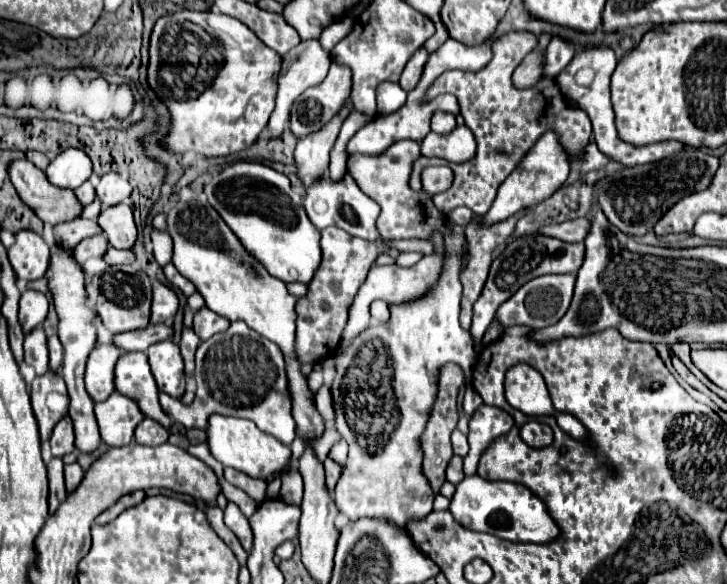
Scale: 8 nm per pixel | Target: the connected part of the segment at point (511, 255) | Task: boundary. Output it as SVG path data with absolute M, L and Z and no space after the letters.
M522 235L522 237L516 237L514 241L510 241L502 249L502 253L498 257L494 257L484 291L482 291L480 299L474 303L474 319L472 319L472 329L470 329L474 343L482 341L482 335L484 335L486 327L490 325L490 321L494 319L496 309L508 297L512 297L528 279L534 279L544 273L576 273L580 269L582 261L584 261L584 243L578 243L578 245L562 243L558 239L544 237L544 235Z

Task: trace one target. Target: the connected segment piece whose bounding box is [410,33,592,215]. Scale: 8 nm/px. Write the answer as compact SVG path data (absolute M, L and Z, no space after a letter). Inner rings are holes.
M508 33L492 43L494 59L484 69L476 73L446 71L430 87L428 97L436 97L438 93L452 93L458 97L460 113L466 119L466 125L472 129L476 143L478 143L478 153L468 163L456 165L456 163L448 163L438 157L420 157L414 163L412 177L410 177L410 187L414 191L422 189L420 173L426 165L450 165L452 167L454 171L452 187L444 193L432 195L432 203L442 215L448 215L448 211L460 205L470 207L476 215L484 215L496 197L498 185L516 169L516 165L528 153L528 149L548 129L554 129L560 135L560 143L564 145L564 149L570 153L572 159L576 155L582 155L592 134L591 121L585 111L574 109L566 103L560 89L556 87L556 81L542 77L532 89L516 89L512 85L514 69L536 47L536 43L538 41L532 33ZM552 93L554 93L554 103L552 103L552 117L550 117L548 105L550 105Z

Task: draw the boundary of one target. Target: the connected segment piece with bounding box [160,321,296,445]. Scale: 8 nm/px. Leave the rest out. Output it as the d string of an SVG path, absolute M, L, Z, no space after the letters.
M234 321L224 333L212 335L196 349L196 399L190 405L166 393L160 393L160 407L174 423L184 429L208 429L208 417L214 413L232 415L254 421L264 433L274 435L284 445L296 439L296 423L292 417L292 399L288 393L288 379L284 355L266 337L252 331L244 321Z

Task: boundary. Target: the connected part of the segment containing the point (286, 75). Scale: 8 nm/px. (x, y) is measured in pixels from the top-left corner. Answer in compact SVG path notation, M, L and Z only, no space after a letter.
M302 41L296 49L292 49L284 57L282 71L280 71L280 77L278 77L276 109L274 109L274 113L272 113L270 121L268 121L268 131L270 131L270 137L272 139L278 139L284 133L284 129L288 127L290 109L292 109L294 101L304 93L304 89L310 89L310 87L320 85L320 81L324 81L324 77L328 73L328 67L330 67L330 55L320 47L318 41Z

